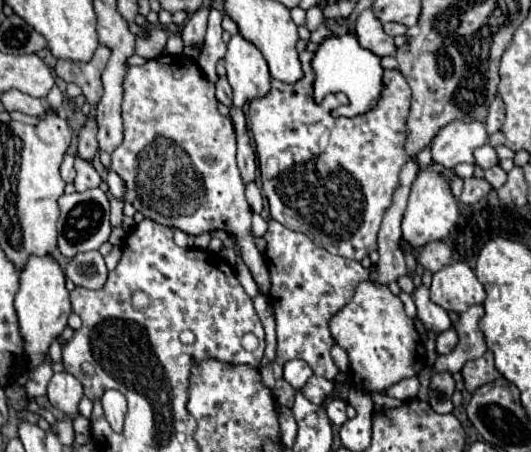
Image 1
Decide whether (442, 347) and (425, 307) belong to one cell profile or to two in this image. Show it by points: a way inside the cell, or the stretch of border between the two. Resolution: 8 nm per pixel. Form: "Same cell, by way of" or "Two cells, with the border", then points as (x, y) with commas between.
Two cells, with the border (438, 336), (439, 333), (443, 333), (443, 331), (447, 331), (447, 329), (452, 329), (453, 327)

